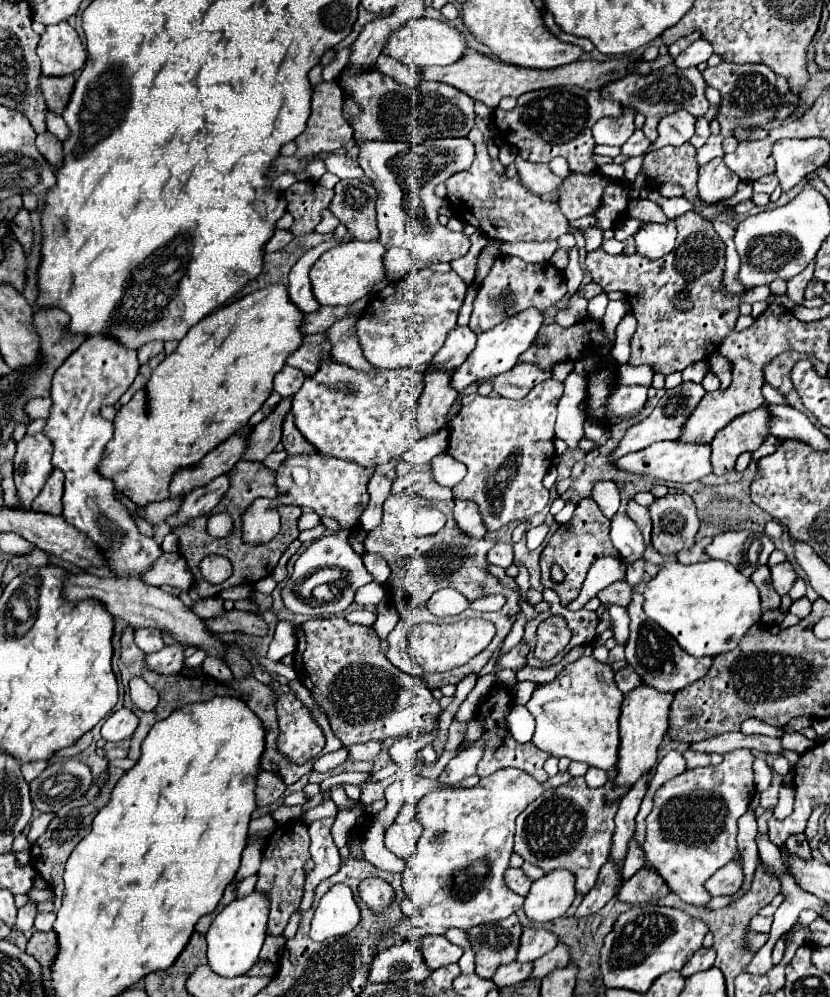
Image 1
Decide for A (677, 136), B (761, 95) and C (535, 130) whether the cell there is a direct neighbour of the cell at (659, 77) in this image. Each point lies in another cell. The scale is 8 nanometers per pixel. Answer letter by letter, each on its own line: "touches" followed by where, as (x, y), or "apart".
A: touches (669, 114)
B: touches (703, 79)
C: touches (610, 100)

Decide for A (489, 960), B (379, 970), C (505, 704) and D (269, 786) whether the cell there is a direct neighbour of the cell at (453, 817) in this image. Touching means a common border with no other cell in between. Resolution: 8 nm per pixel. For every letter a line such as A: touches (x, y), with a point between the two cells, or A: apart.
A: touches (490, 922)
B: touches (392, 945)
C: touches (517, 768)
D: apart

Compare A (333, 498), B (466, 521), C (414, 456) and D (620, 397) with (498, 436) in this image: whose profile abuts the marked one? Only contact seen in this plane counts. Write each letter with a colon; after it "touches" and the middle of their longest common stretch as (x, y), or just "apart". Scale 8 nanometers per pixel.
A: apart
B: touches (478, 508)
C: touches (448, 439)
D: apart

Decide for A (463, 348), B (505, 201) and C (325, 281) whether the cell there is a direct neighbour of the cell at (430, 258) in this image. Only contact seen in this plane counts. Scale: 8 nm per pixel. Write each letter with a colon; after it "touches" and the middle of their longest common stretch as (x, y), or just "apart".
A: apart
B: touches (472, 161)
C: touches (384, 256)

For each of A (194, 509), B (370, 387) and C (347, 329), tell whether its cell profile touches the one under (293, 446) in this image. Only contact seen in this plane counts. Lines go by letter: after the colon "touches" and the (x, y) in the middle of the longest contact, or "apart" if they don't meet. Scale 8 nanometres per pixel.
A: apart
B: touches (301, 432)
C: apart

